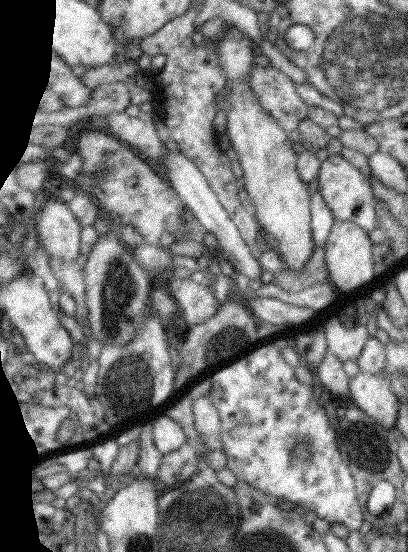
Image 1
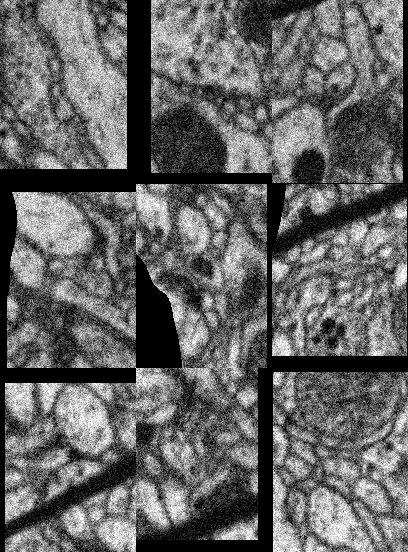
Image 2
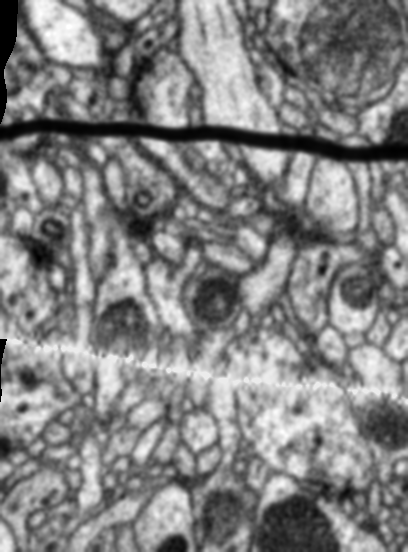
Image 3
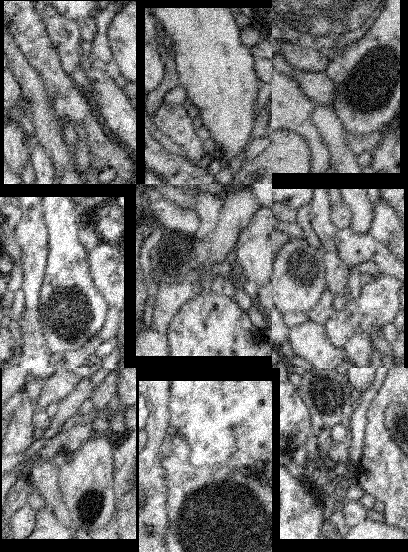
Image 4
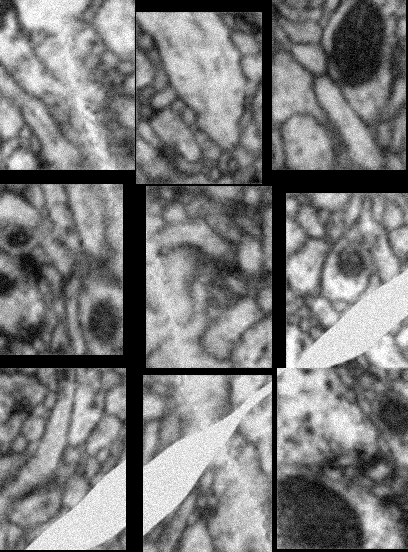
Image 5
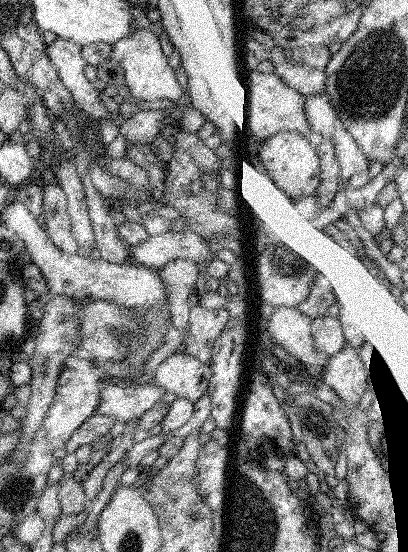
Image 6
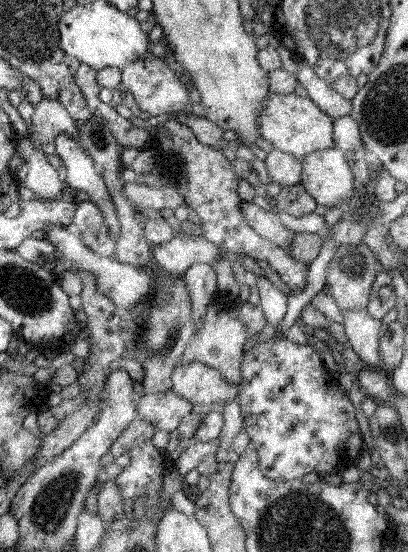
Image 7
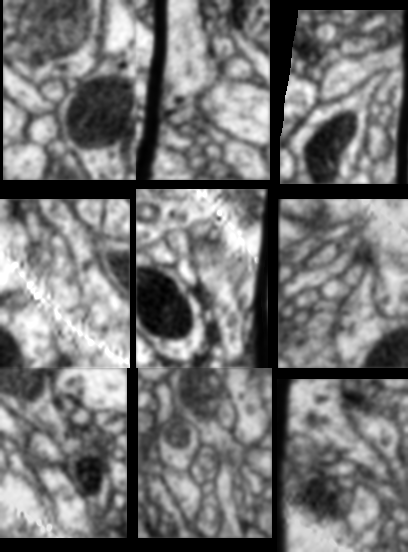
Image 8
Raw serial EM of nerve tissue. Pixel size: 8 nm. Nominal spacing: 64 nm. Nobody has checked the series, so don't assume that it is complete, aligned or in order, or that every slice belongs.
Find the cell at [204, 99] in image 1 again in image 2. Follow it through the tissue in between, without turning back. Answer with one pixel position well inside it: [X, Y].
[19, 70]

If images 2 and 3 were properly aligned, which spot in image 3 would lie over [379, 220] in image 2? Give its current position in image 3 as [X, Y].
[112, 433]

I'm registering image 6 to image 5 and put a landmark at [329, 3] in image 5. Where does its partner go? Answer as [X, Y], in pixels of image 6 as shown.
[337, 29]

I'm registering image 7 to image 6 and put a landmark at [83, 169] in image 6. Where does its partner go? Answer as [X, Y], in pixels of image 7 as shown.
[108, 184]

